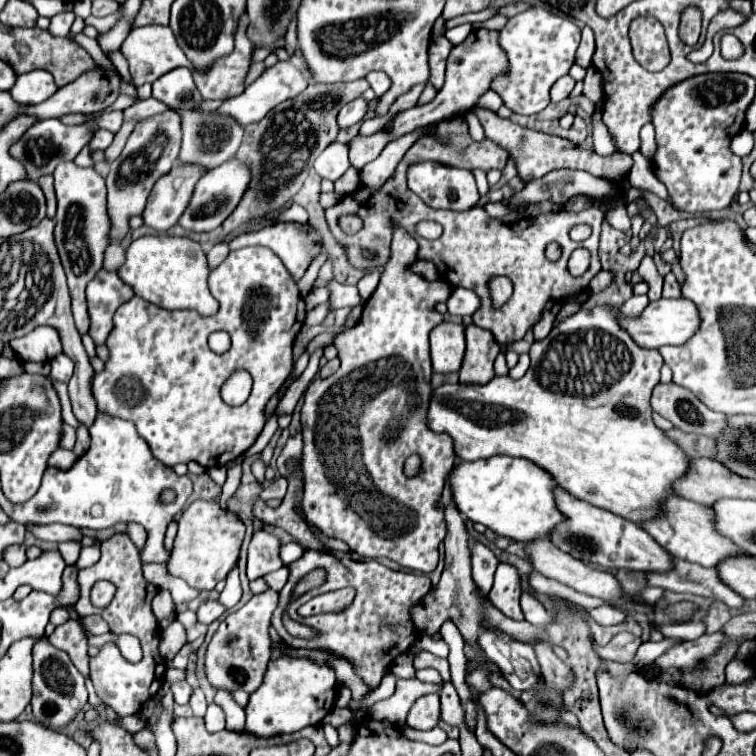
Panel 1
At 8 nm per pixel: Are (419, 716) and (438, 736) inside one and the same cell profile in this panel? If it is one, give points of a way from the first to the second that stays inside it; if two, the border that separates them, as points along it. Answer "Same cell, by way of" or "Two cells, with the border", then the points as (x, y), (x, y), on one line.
Two cells, with the border (406, 725), (408, 725), (410, 728), (414, 728), (420, 731), (433, 730), (438, 725)

